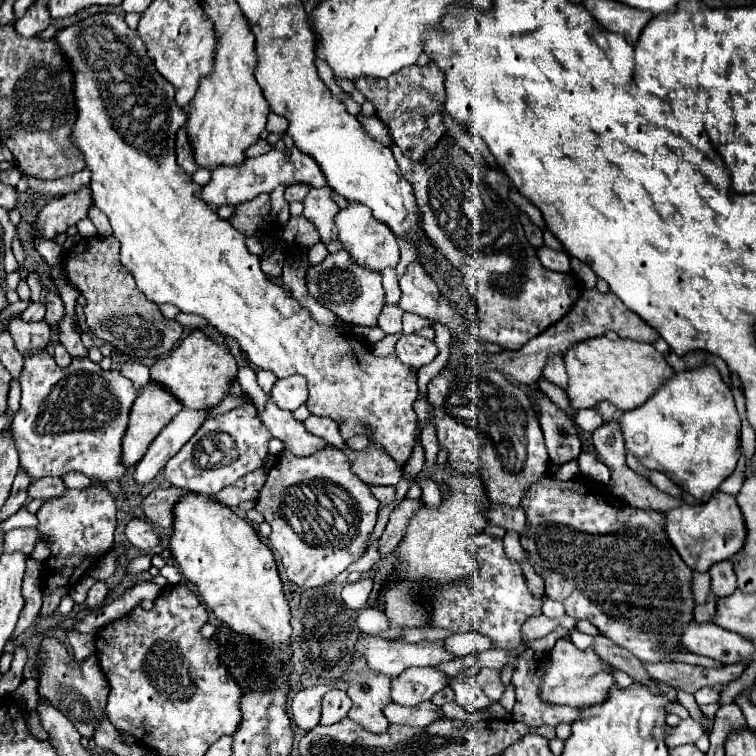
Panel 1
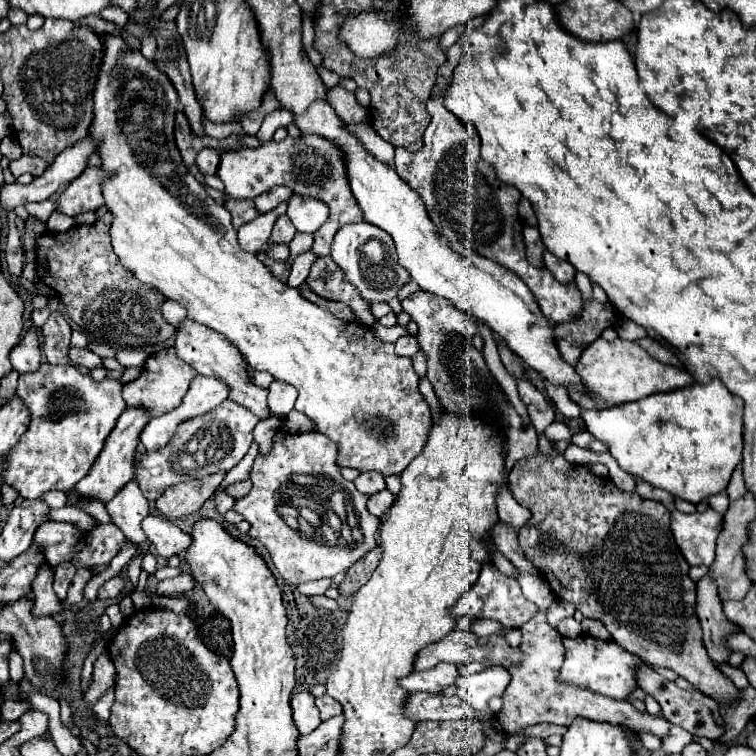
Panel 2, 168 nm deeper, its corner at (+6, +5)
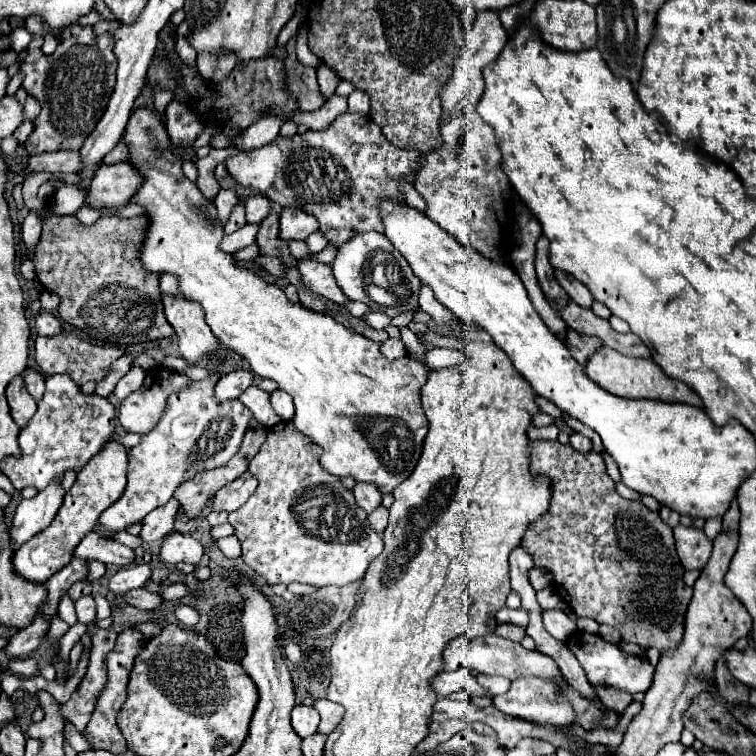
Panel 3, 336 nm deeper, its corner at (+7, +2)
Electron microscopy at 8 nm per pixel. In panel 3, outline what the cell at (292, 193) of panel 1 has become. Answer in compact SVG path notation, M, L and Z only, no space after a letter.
M249 196L245 202L245 218L249 224L261 224L261 220L269 214L271 202L263 196Z

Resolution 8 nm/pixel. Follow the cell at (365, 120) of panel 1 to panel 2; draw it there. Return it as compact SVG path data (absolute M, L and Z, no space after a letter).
M334 87L328 89L328 101L336 109L336 113L348 123L348 125L358 125L358 123L368 123L368 109L362 107L354 93L346 91L344 87Z

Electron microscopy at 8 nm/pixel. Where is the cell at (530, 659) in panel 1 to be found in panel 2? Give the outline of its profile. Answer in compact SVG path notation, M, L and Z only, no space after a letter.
M538 611L522 629L522 663L514 663L514 667L508 667L512 681L506 687L502 699L504 707L498 713L498 721L504 727L506 733L516 733L526 725L536 723L554 723L554 725L570 725L576 717L586 717L594 721L606 721L606 723L618 723L624 725L636 733L648 731L656 735L658 739L664 739L670 733L670 721L664 719L664 715L650 715L648 711L638 711L628 701L616 701L586 689L568 687L558 679L558 671L564 661L564 645L562 635L558 635L556 629L552 629L546 621L546 613Z

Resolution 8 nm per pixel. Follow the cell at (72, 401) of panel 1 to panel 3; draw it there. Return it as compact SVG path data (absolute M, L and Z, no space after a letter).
M69 376L47 378L45 396L37 402L35 416L19 434L21 458L5 458L1 462L3 474L17 490L35 486L43 490L53 478L61 478L65 470L81 470L107 442L115 430L115 406L97 394L83 394Z

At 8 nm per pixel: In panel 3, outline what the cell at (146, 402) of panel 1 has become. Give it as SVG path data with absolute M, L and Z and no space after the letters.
M109 442L103 446L101 454L95 454L89 460L89 466L85 466L85 470L77 474L77 480L65 494L63 506L59 508L53 522L41 534L35 534L29 542L25 542L25 546L17 548L17 554L13 556L17 574L33 582L47 582L49 576L67 566L73 560L73 546L77 546L77 542L81 542L81 538L85 538L85 534L93 530L101 510L105 510L107 506L117 502L117 498L121 498L125 484L127 450L117 442Z

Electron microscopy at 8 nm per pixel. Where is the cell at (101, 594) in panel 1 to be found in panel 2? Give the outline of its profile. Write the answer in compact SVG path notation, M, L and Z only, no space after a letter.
M120 577L108 579L108 581L106 581L106 583L100 587L100 591L98 591L98 599L110 599L110 597L118 597L118 595L124 591L124 587L126 587L124 579L120 579Z

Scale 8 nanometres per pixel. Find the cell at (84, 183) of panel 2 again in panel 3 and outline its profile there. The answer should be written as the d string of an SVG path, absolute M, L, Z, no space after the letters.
M129 162L103 164L89 184L87 206L93 208L121 208L131 204L129 198L141 188L141 174L133 172Z

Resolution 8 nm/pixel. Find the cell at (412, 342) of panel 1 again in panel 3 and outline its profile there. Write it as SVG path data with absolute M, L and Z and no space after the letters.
M389 338L381 344L381 354L389 360L395 360L395 358L403 358L407 356L407 348L401 340L395 340L395 338Z

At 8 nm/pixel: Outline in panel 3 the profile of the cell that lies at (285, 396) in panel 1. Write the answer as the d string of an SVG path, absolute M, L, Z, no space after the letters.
M275 390L271 394L271 404L273 404L273 410L283 418L283 420L291 420L293 414L295 414L295 404L293 404L293 398L283 392L283 390Z

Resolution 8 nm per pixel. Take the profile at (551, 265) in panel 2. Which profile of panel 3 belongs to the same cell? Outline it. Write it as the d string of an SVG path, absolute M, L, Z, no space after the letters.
M555 270L555 278L557 278L557 282L563 286L563 290L569 294L569 298L571 298L573 302L577 302L577 304L583 306L583 308L591 308L593 296L591 296L591 292L589 292L579 280L575 280L573 276L563 274L563 272L559 272L559 270Z

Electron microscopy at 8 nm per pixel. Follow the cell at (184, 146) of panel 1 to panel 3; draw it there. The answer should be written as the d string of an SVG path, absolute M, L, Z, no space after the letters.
M175 98L167 104L165 126L167 126L167 132L173 140L173 144L183 150L189 148L203 130L203 122L199 120L199 116L187 104L183 104Z

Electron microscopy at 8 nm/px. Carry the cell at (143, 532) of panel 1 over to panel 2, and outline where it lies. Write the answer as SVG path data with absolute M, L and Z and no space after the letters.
M148 515L142 521L142 531L146 533L146 537L154 545L154 549L166 559L186 551L186 547L190 545L188 533L184 533L180 527L176 527L174 523L170 523L168 519L162 519L158 515Z

